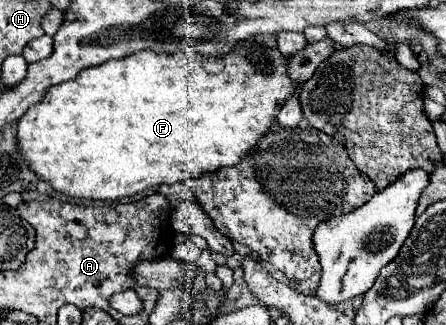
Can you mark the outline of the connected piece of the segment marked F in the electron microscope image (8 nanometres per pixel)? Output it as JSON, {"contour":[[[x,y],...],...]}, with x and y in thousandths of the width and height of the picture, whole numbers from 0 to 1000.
{"contour":[[[567,117],[531,129],[527,154],[504,172],[455,172],[446,160],[392,160],[392,166],[307,160],[285,178],[244,185],[226,203],[182,215],[168,246],[110,271],[101,302],[87,320],[78,320],[74,332],[65,332],[43,369],[43,400],[38,400],[43,462],[92,554],[105,554],[123,585],[168,603],[168,609],[262,615],[262,609],[280,609],[280,603],[321,591],[325,578],[343,578],[343,572],[361,572],[361,566],[397,566],[397,560],[415,560],[428,548],[446,548],[455,535],[487,529],[491,517],[527,511],[549,480],[549,468],[558,468],[581,437],[581,425],[603,406],[603,394],[617,375],[621,345],[630,338],[630,320],[639,320],[639,308],[648,308],[670,271],[666,252],[648,240],[643,197],[648,197],[643,166],[630,166],[621,148],[603,148]]]}

